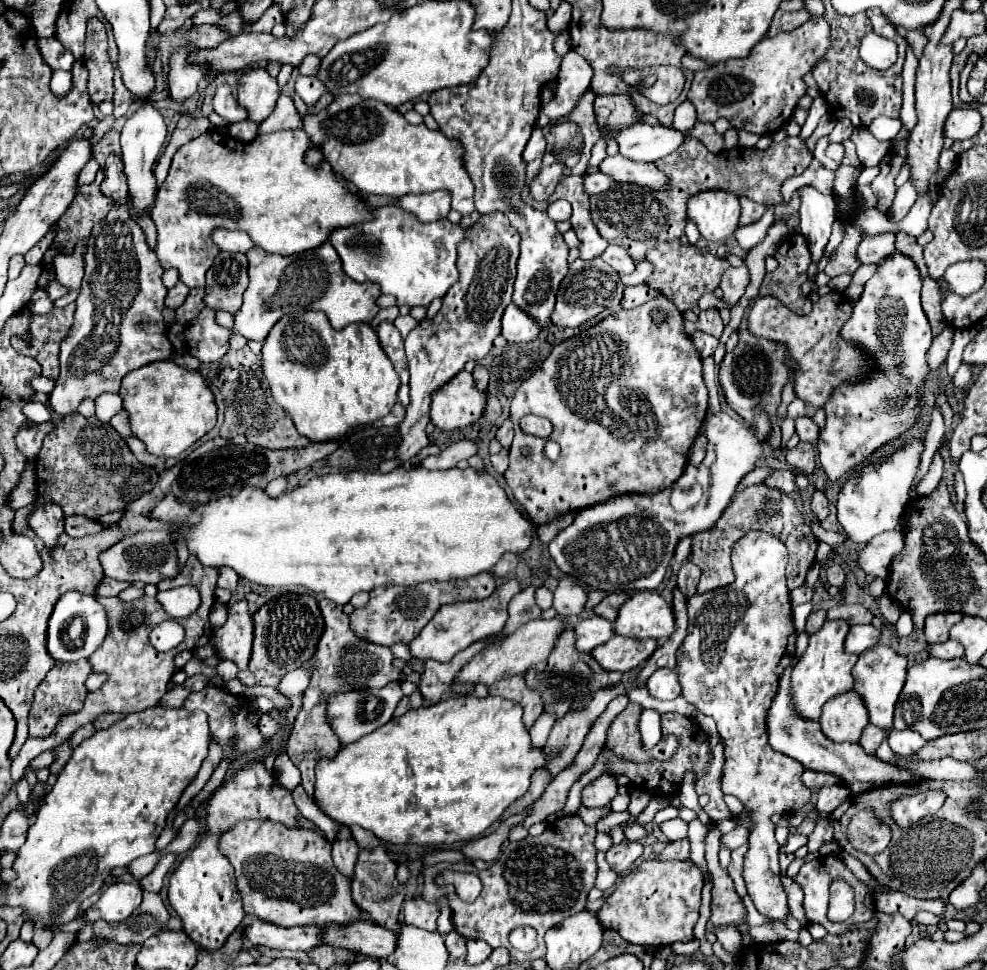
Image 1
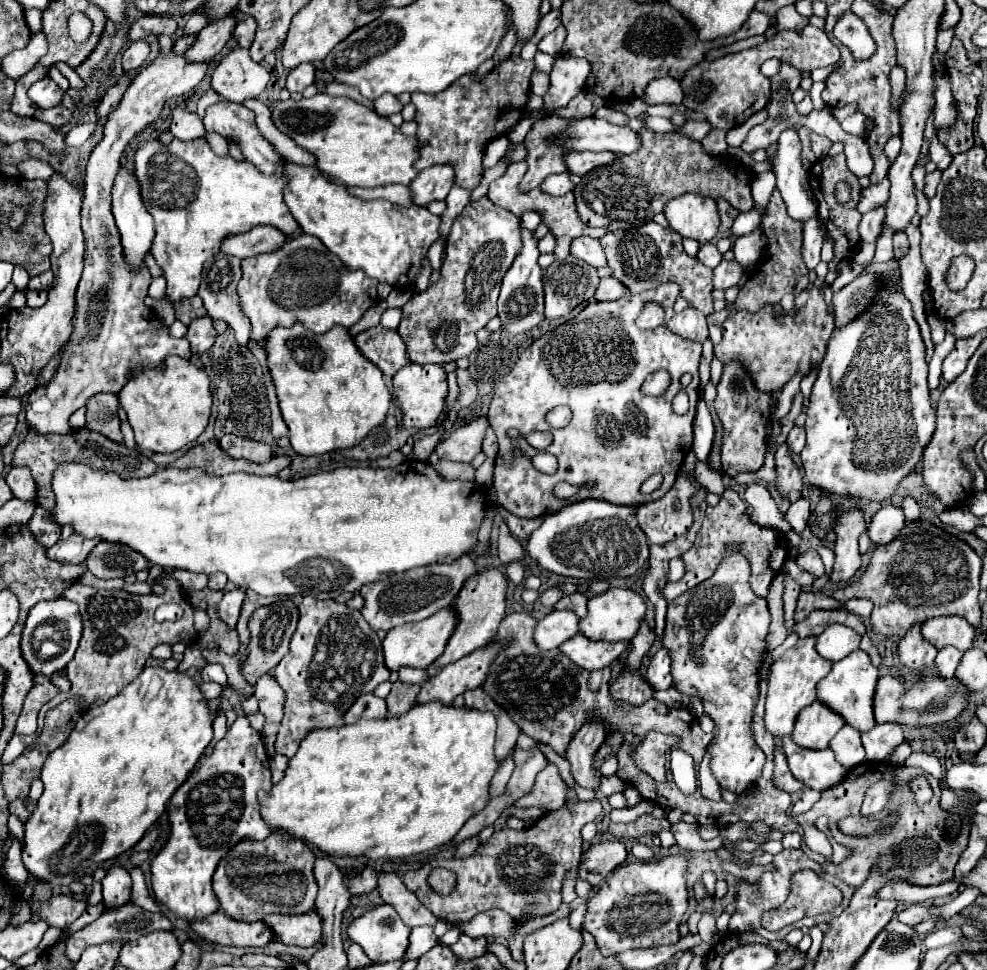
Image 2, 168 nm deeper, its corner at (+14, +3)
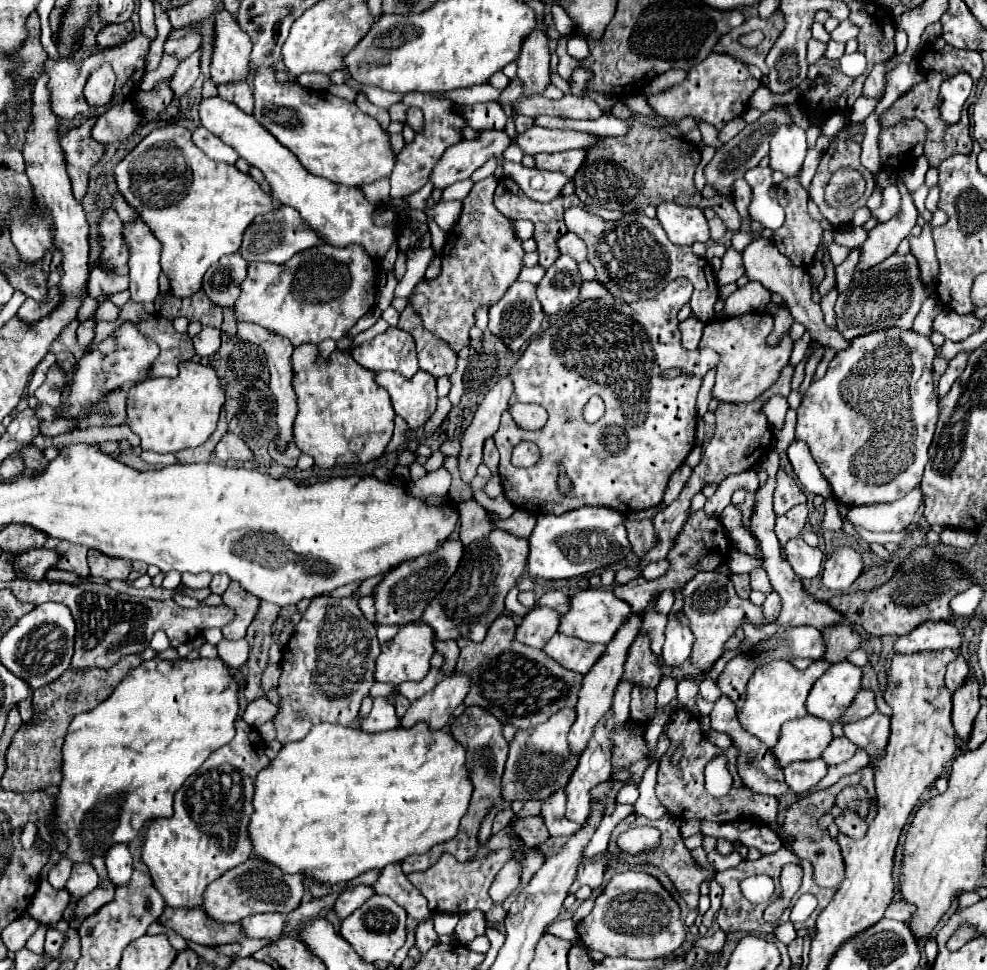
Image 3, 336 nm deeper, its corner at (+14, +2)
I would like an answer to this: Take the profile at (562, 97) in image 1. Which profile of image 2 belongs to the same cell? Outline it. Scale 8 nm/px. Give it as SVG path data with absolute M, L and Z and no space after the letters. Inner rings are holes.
M557 56L555 66L551 70L551 90L543 98L545 110L557 110L567 106L569 100L585 88L585 80L589 72L591 66L587 60Z

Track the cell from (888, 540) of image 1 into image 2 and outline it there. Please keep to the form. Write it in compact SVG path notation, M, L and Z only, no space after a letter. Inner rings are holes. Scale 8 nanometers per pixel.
M887 504L881 510L877 510L875 516L871 518L869 536L875 544L889 544L899 536L903 526L905 526L903 510L899 506Z

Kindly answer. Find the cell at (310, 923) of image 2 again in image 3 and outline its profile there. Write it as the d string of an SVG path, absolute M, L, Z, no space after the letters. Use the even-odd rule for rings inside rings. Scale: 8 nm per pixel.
M263 913L263 915L251 915L241 921L243 931L247 937L255 939L279 939L285 933L287 917L281 913Z

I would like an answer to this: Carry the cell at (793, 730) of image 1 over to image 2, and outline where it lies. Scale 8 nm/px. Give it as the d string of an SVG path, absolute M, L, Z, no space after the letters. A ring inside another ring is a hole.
M785 736L785 740L781 740L781 742L783 742L783 750L787 754L791 774L813 790L823 792L825 788L831 788L847 772L845 768L841 768L841 764L837 764L831 748L827 748L827 750L797 748L797 744L793 744L791 736Z

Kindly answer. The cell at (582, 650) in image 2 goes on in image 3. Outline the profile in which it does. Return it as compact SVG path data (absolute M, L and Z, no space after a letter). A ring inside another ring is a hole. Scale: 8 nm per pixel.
M557 633L543 647L543 651L549 657L553 657L559 665L563 665L565 669L579 671L585 675L599 661L601 653L605 651L605 645L591 645L591 643L585 643L577 637Z

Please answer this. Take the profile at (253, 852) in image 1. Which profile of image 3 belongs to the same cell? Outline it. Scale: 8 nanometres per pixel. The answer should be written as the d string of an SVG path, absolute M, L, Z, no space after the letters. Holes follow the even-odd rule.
M249 857L245 863L225 871L217 881L213 881L205 889L203 909L209 917L221 923L239 923L255 913L291 913L301 905L301 897L305 893L305 877L301 873L287 875L281 873L275 865L265 865L265 861L257 861L257 857Z

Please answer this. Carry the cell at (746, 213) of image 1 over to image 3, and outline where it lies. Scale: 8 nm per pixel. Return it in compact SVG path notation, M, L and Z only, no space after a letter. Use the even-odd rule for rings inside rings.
M707 207L707 209L703 209L705 211L705 217L707 217L707 221L709 221L709 227L711 227L711 239L713 241L719 241L723 235L725 235L725 223L717 217L717 213L713 213L713 207Z

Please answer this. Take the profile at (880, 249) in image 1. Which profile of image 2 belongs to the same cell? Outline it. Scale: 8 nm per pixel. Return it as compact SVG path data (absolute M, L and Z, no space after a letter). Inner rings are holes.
M885 204L873 208L871 212L863 214L861 224L859 224L859 236L863 242L875 242L877 236L881 234L881 224L885 220Z

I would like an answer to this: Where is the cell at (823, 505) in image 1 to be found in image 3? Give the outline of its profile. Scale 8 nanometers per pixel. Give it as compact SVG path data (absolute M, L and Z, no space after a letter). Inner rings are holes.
M797 505L793 509L789 509L785 515L777 517L777 525L775 525L775 533L777 539L781 543L781 557L785 557L785 541L799 537L803 533L807 525L807 505Z

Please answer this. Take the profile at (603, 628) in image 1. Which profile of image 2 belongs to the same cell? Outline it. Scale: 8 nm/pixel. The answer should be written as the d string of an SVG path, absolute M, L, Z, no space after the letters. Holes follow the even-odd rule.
M553 610L541 618L533 630L533 640L541 650L553 650L577 634L579 618L569 610Z

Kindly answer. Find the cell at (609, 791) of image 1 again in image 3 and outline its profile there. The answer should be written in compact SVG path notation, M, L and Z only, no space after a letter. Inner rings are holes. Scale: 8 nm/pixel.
M633 613L629 617L629 621L617 631L617 635L613 637L613 641L607 645L603 657L593 665L593 669L583 677L583 685L579 691L579 703L577 703L577 717L575 723L569 731L569 751L573 755L581 755L585 751L585 745L589 745L589 737L593 735L593 729L597 725L597 721L601 721L601 717L609 711L609 705L613 703L613 693L621 681L621 673L623 673L623 663L627 657L627 649L633 643L633 639L637 637L641 627L641 619Z

